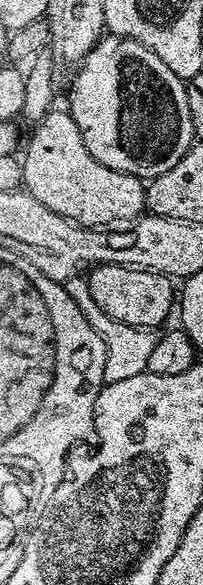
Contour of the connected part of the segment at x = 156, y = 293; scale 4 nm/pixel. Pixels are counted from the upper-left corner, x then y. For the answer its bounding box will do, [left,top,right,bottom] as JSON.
[86,263,174,329]

